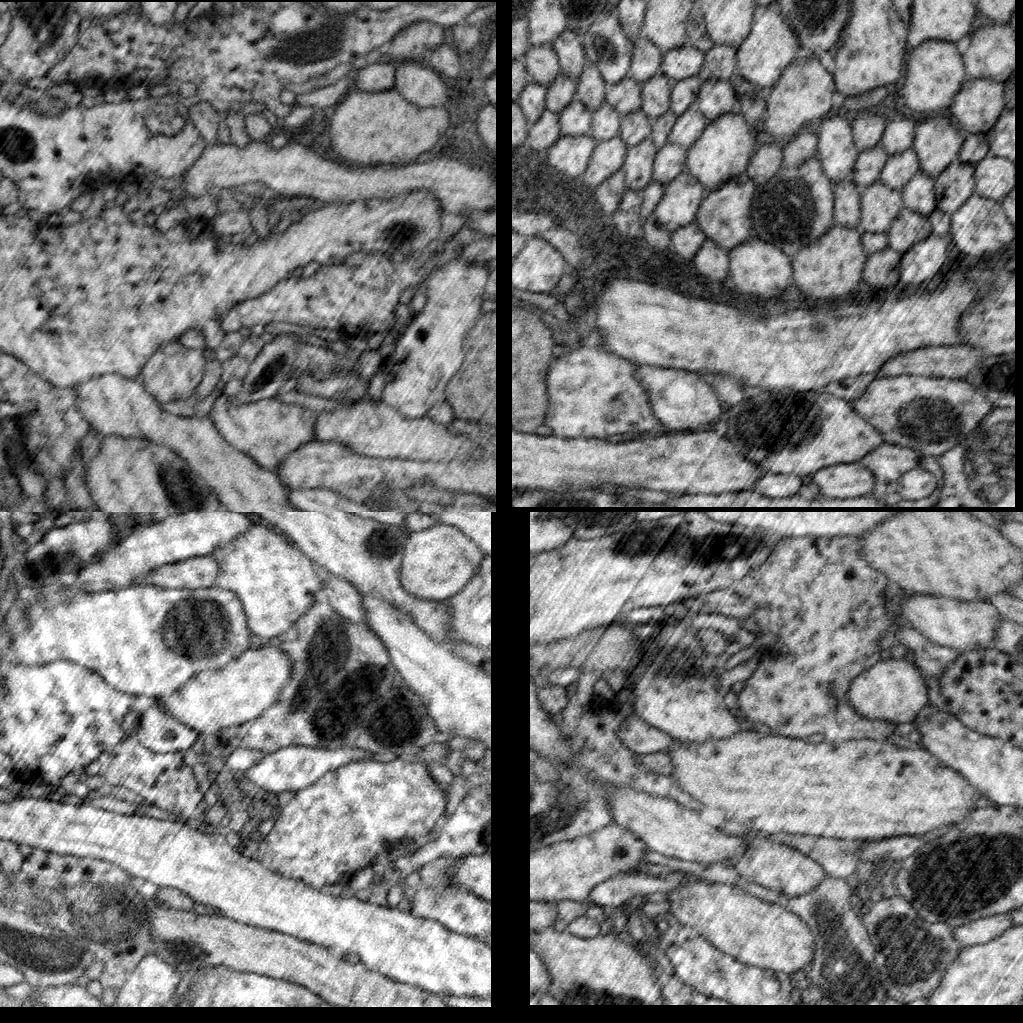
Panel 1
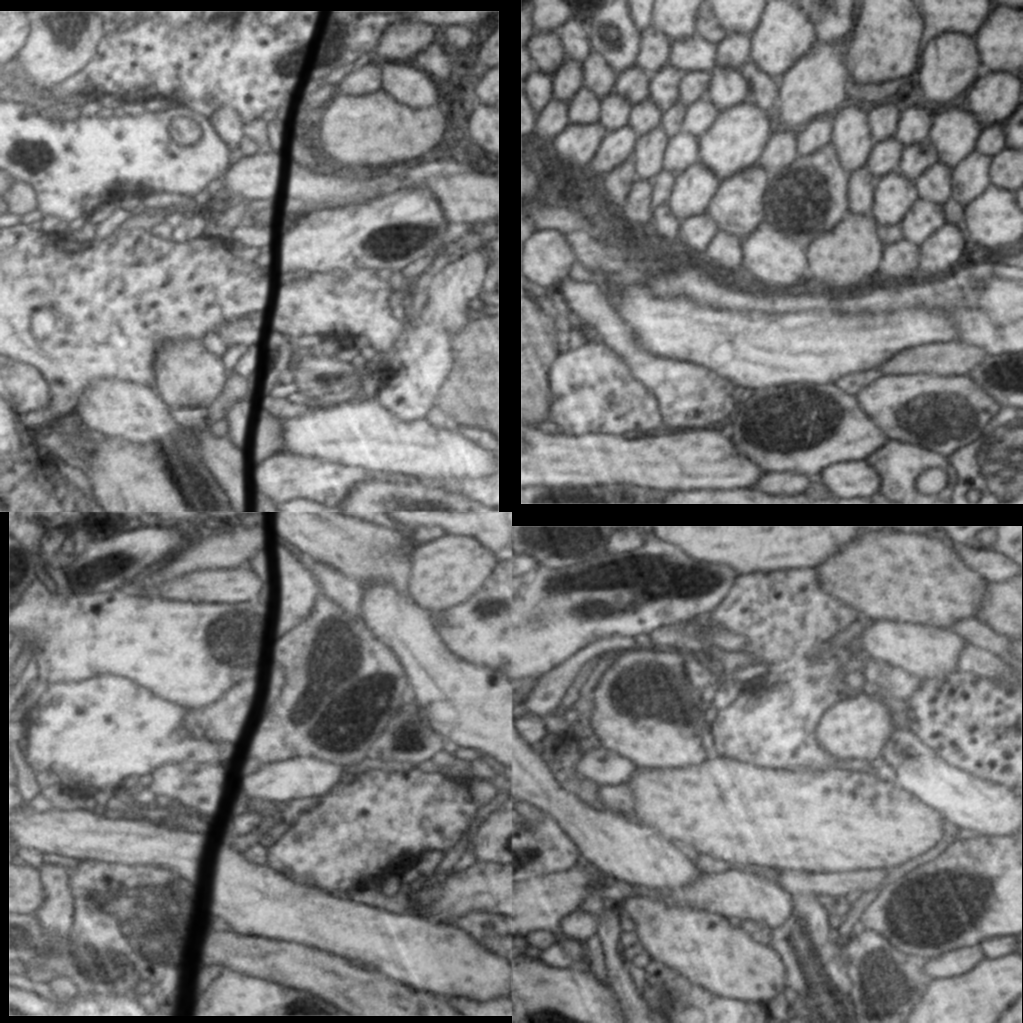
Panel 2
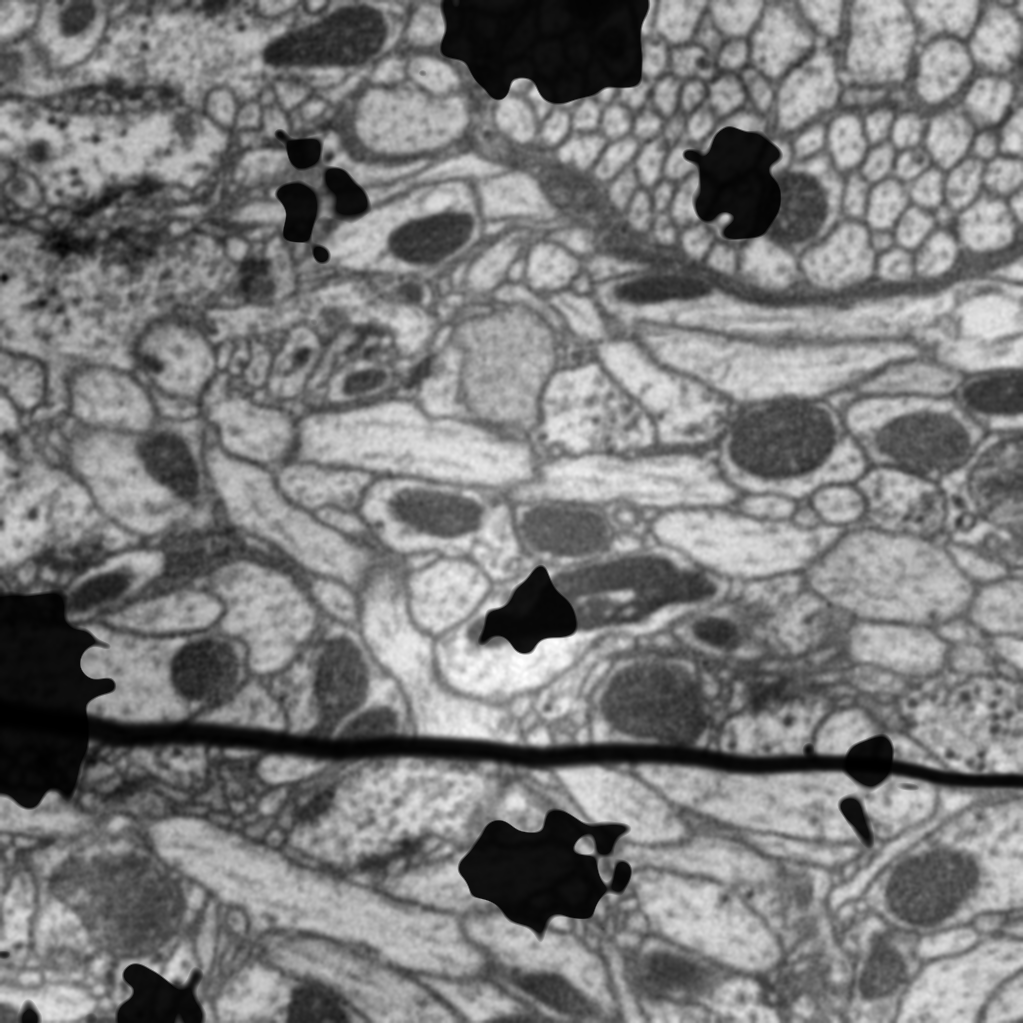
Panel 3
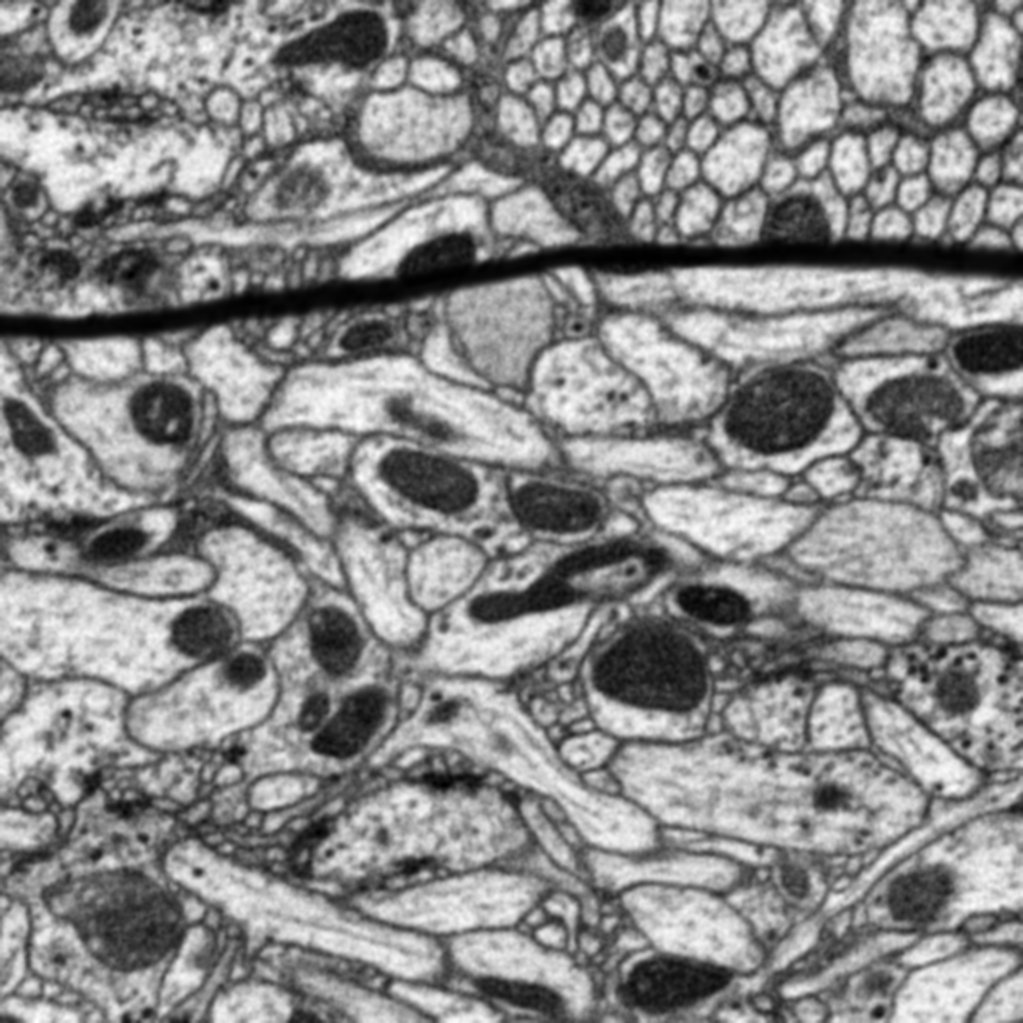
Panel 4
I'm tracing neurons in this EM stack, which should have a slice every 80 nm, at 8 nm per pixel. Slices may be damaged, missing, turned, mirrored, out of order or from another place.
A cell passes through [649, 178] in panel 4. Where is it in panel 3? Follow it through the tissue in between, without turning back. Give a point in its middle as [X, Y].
[648, 161]

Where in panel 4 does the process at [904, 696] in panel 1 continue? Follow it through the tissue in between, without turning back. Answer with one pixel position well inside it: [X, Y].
[835, 723]

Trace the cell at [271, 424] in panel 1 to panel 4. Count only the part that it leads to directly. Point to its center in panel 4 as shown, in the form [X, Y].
[243, 384]

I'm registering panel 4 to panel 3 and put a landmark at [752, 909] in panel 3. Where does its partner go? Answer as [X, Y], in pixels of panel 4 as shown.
[751, 919]

